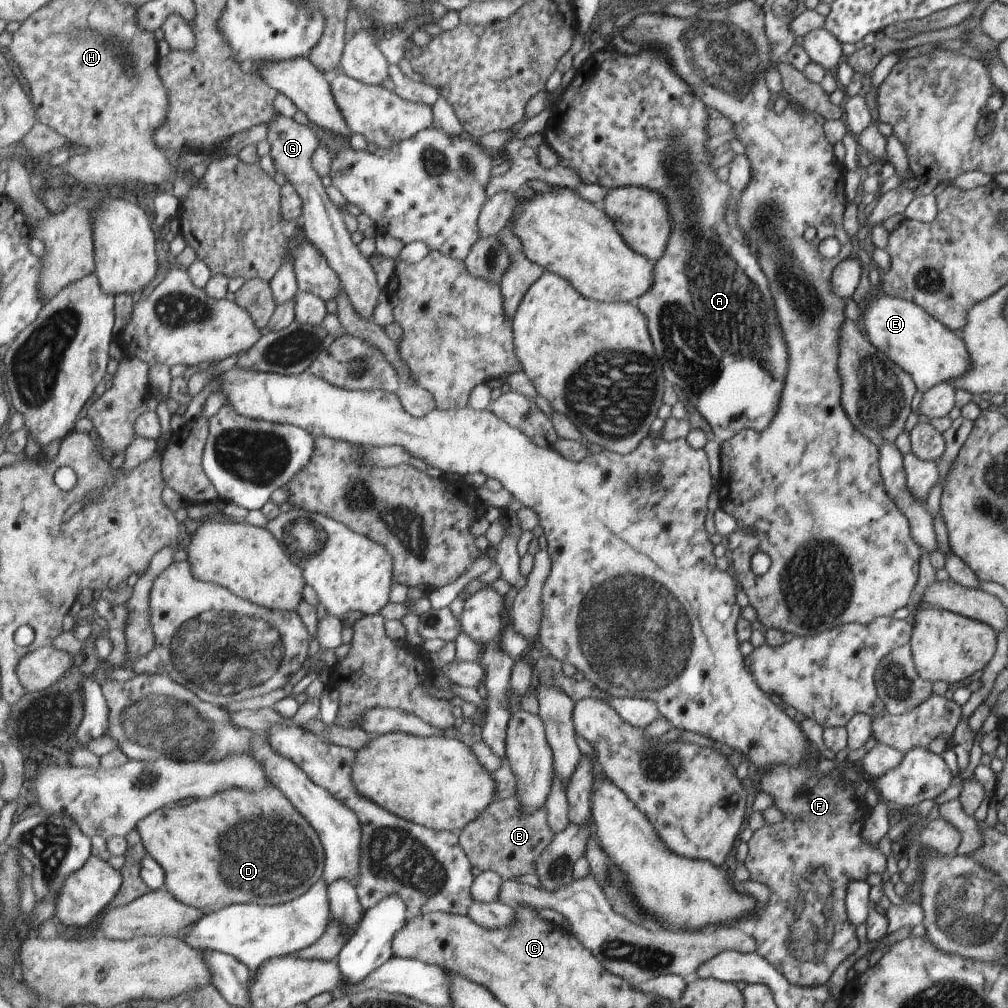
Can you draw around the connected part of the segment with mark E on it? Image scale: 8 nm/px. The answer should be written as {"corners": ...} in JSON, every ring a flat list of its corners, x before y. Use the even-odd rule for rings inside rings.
{"corners":[[889,293,875,296,867,302,861,306,859,328,862,334,871,346,911,376,912,384,921,394,971,370,966,346,962,345,960,335,943,327,915,302,890,296]]}

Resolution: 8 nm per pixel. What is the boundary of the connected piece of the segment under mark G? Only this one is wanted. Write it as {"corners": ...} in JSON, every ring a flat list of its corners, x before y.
{"corners":[[278,116,272,123,269,123,267,139,271,142,270,156,275,163,276,170,295,186,295,190,303,198,304,214,301,226,305,230,307,238,319,248,319,252,338,272,342,286,349,294,353,310,365,320,372,319,371,314,377,304,379,292,375,274,368,264,368,260,361,256,356,244,353,244,352,234,345,226,344,212,331,202,327,190,313,166,313,154,317,148,320,148,319,136,315,134,315,130,311,126,300,126,293,118]]}

